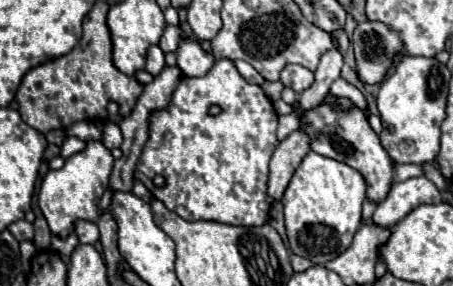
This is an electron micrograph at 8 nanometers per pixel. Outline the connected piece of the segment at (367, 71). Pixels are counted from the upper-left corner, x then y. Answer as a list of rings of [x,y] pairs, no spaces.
[[[375,21],[359,23],[353,31],[351,43],[355,47],[359,79],[363,83],[381,83],[387,69],[393,65],[395,55],[403,49],[399,35]]]

